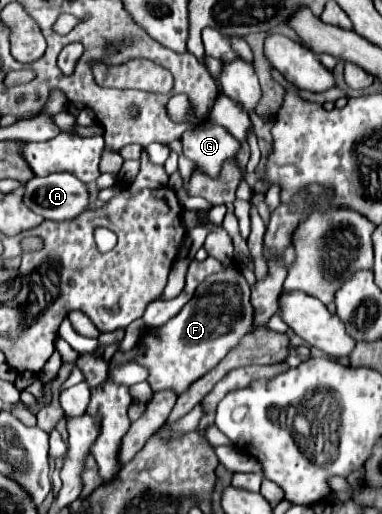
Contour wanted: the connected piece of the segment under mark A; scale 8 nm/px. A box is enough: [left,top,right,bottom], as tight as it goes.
[22,172,88,220]

